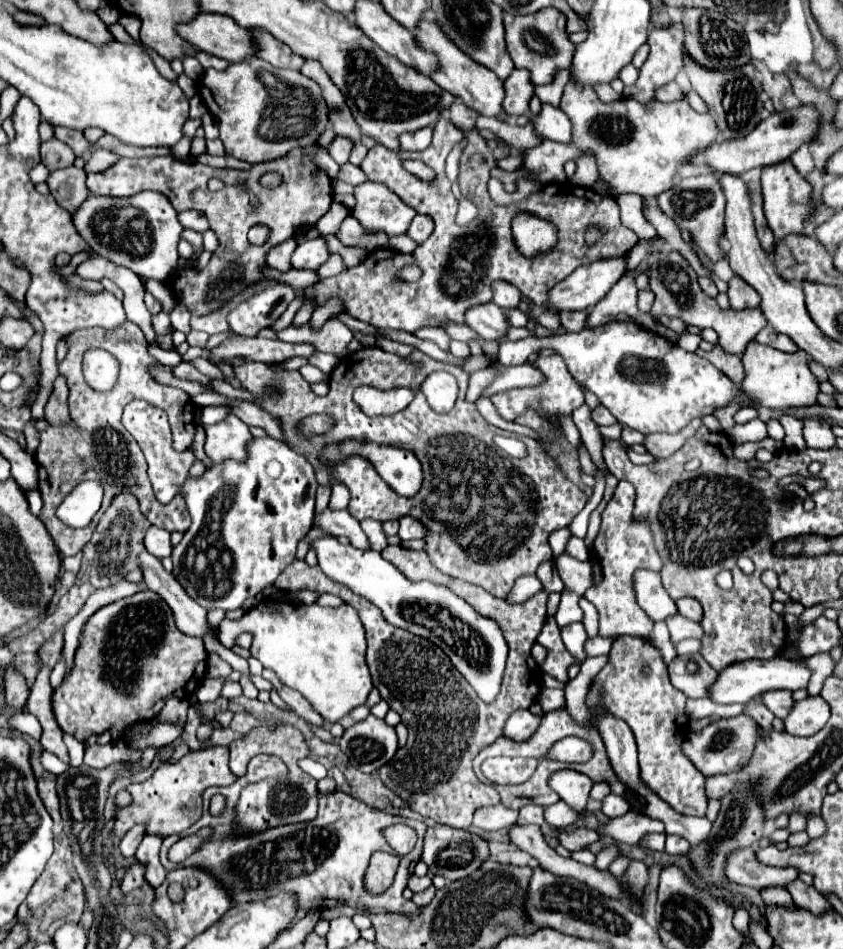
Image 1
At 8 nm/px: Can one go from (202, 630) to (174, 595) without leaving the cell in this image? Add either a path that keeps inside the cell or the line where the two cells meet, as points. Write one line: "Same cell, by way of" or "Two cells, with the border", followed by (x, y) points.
Same cell, by way of (182, 614)

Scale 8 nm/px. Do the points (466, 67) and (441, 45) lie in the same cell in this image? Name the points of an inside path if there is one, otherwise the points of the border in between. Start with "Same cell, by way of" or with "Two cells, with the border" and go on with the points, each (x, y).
Same cell, by way of (455, 59)

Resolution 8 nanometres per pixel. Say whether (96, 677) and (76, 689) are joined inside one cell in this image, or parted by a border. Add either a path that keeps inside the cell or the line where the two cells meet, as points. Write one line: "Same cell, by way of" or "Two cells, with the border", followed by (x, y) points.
Same cell, by way of (86, 684)

